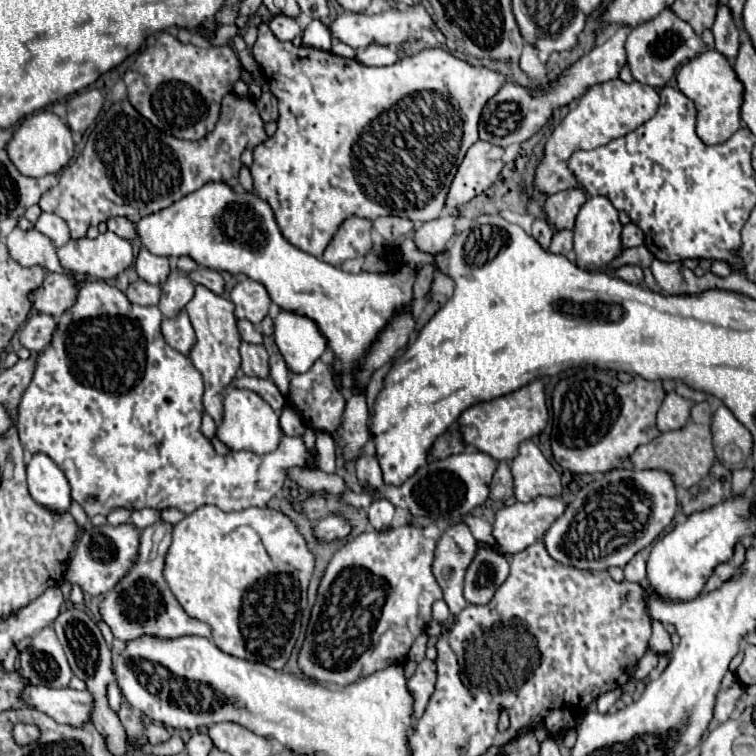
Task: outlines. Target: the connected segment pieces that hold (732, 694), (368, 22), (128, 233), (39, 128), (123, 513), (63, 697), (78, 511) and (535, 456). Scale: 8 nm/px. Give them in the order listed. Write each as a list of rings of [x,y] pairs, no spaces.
[[[736,682],[732,688],[728,688],[728,690],[722,690],[720,694],[718,694],[718,700],[716,700],[716,710],[714,710],[714,718],[718,720],[718,722],[726,722],[730,716],[732,716],[732,712],[736,710],[736,702],[738,702],[738,698],[742,696],[746,692],[746,688],[740,684],[740,682]]]
[[[414,4],[414,6],[410,6],[408,10],[402,10],[402,12],[396,10],[396,8],[384,10],[382,14],[344,12],[330,24],[332,34],[338,40],[350,44],[352,48],[366,48],[370,44],[382,44],[382,46],[392,46],[394,44],[394,46],[398,46],[398,44],[404,44],[404,42],[416,42],[416,40],[422,38],[424,30],[434,30],[434,28],[436,28],[436,24],[422,4]]]
[[[120,216],[108,218],[106,224],[108,224],[108,230],[110,230],[110,232],[114,232],[114,234],[126,238],[126,240],[134,240],[134,238],[136,238],[136,234],[134,234],[134,224],[132,224],[128,218],[120,218]]]
[[[39,110],[22,120],[22,124],[14,132],[14,138],[10,140],[10,144],[6,146],[6,150],[10,154],[10,160],[26,176],[40,178],[40,176],[46,176],[46,174],[56,174],[56,172],[62,170],[62,166],[68,164],[68,160],[74,154],[72,130],[54,112]]]
[[[116,508],[116,510],[110,510],[108,512],[108,522],[112,524],[112,526],[118,526],[118,524],[122,524],[122,522],[128,522],[130,520],[130,510],[128,508]]]
[[[24,684],[20,700],[30,708],[48,714],[56,722],[70,722],[70,726],[82,726],[82,722],[90,720],[90,694],[86,692]]]
[[[72,501],[70,506],[70,513],[76,520],[78,527],[80,528],[80,535],[84,534],[85,525],[87,522],[87,515],[82,509],[82,507],[76,503],[75,501]]]
[[[532,440],[522,442],[518,456],[512,462],[514,496],[518,502],[530,502],[536,496],[562,496],[558,472],[544,458]]]

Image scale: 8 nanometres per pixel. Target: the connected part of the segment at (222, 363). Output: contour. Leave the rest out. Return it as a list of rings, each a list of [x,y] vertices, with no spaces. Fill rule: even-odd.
[[[196,284],[194,298],[186,304],[186,312],[190,316],[190,324],[196,332],[196,344],[190,350],[190,360],[200,370],[204,378],[204,412],[210,414],[218,422],[218,414],[222,414],[222,390],[232,382],[236,376],[236,370],[240,368],[238,358],[238,346],[240,346],[240,334],[236,328],[236,316],[234,316],[234,304],[214,292],[210,292],[206,286]]]

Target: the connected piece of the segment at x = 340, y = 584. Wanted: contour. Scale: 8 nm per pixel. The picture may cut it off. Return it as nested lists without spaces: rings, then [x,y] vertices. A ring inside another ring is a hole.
[[[428,524],[424,528],[420,526],[398,526],[398,528],[388,528],[388,530],[382,530],[382,532],[376,532],[376,530],[370,530],[370,532],[364,532],[360,536],[356,536],[354,540],[346,542],[336,554],[334,558],[330,560],[328,568],[326,568],[326,574],[320,582],[320,588],[318,588],[318,600],[314,604],[314,610],[312,610],[312,618],[310,618],[310,624],[308,624],[308,632],[306,632],[306,640],[304,640],[304,646],[300,650],[300,658],[298,658],[298,666],[300,670],[304,672],[304,676],[308,678],[316,678],[318,682],[324,682],[324,684],[330,684],[330,686],[348,686],[352,682],[358,682],[378,670],[384,670],[386,666],[394,664],[394,662],[404,662],[412,642],[416,640],[416,636],[420,636],[424,630],[426,630],[426,624],[432,620],[432,604],[436,600],[442,598],[442,590],[432,574],[432,562],[434,562],[434,548],[438,544],[442,536],[442,530],[436,526],[436,524]]]

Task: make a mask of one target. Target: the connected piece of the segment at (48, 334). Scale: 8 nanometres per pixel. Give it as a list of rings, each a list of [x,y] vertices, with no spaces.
[[[32,314],[20,330],[20,344],[30,352],[44,350],[54,334],[54,326],[56,322],[48,314]]]

